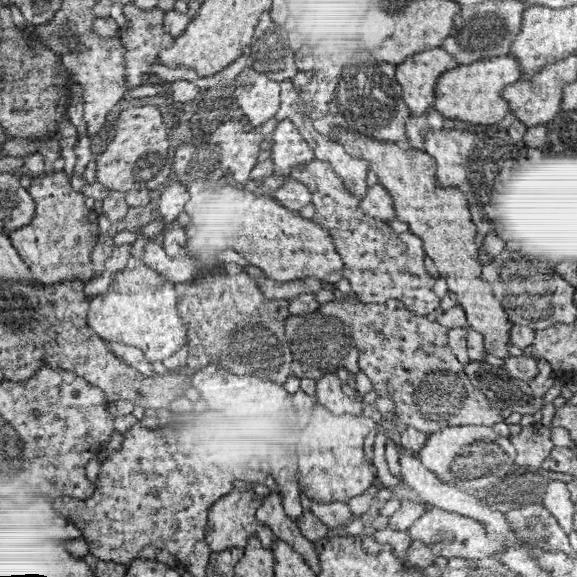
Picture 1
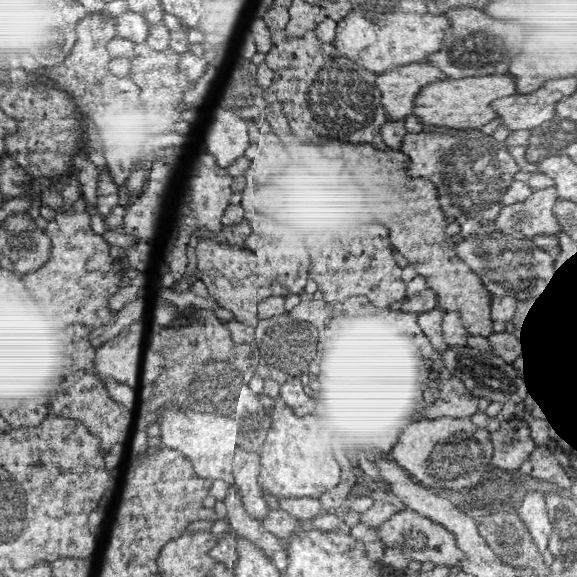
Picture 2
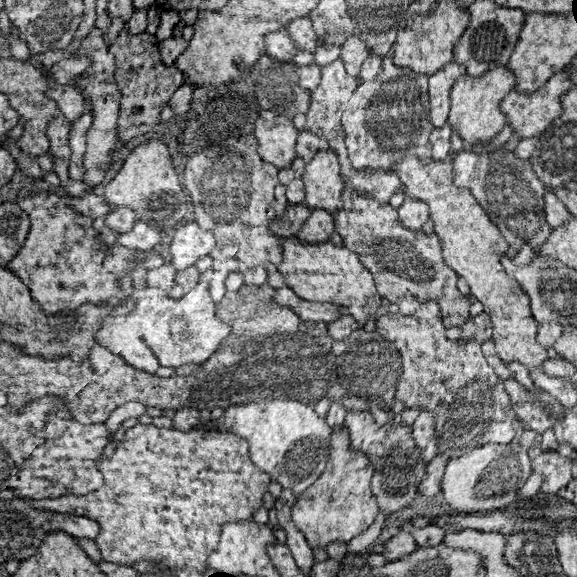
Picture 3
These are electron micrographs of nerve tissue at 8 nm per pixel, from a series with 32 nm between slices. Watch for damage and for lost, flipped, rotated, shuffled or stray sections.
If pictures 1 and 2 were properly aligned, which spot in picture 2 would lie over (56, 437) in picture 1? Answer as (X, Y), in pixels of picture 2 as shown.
(60, 491)

